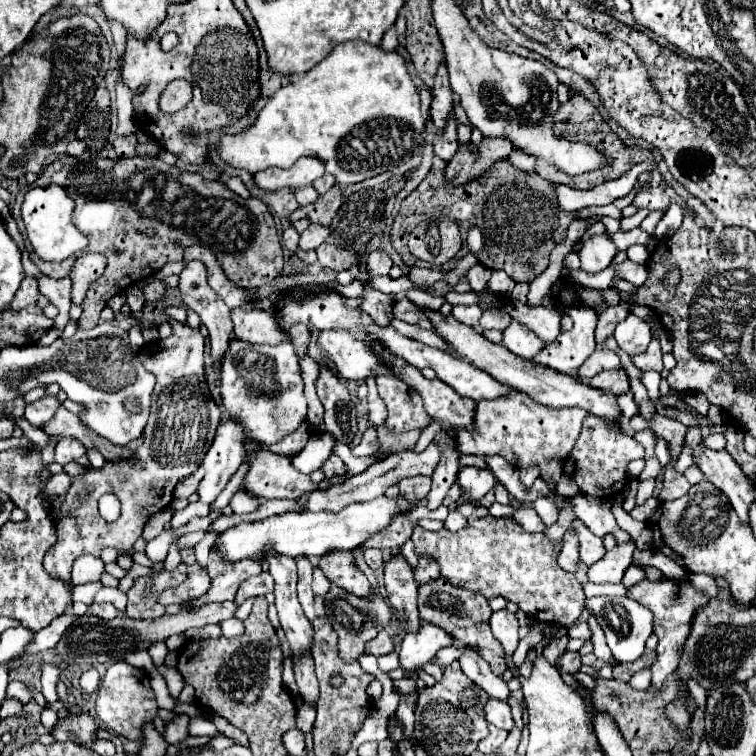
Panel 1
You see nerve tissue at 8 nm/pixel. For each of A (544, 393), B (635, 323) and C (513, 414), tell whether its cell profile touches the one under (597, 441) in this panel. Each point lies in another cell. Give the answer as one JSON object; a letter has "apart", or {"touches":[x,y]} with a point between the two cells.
{"A":{"touches":[603,418]},"B":"apart","C":{"touches":[578,435]}}

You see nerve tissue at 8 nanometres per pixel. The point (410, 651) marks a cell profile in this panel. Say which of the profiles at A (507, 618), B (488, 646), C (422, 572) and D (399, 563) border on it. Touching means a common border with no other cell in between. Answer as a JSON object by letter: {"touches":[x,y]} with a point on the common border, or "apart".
{"A":"apart","B":{"touches":[443,629]},"C":"apart","D":{"touches":[413,632]}}

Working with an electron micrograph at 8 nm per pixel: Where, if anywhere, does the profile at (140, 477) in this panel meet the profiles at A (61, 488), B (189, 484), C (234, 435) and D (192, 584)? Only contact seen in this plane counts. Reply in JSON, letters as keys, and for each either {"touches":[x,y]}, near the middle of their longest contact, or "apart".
{"A":{"touches":[68,489]},"B":{"touches":[183,478]},"C":{"touches":[213,439]},"D":"apart"}

